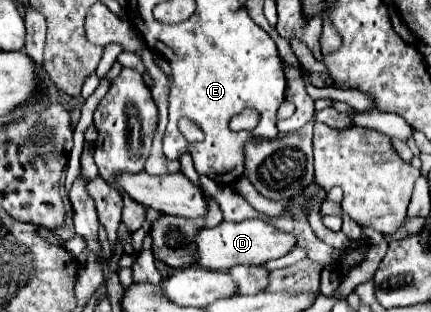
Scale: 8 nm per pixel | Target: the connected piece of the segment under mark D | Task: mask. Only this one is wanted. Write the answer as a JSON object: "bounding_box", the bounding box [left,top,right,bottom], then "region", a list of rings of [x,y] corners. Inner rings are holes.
{"bounding_box":[196,218,296,270],"region":[[[252,218],[242,222],[220,222],[220,226],[216,228],[204,228],[196,234],[196,244],[200,252],[200,260],[198,260],[200,266],[208,270],[230,270],[236,264],[258,266],[288,254],[296,244],[296,236],[290,232],[278,230],[266,220]]]}

